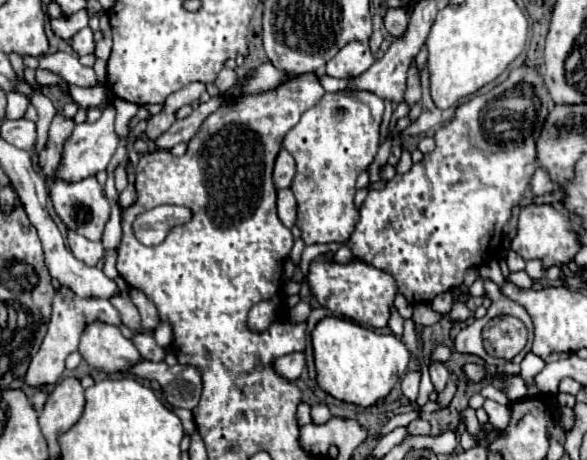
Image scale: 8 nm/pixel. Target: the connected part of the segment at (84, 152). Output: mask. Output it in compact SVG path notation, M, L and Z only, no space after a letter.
M108 107L96 123L80 123L80 125L74 127L72 135L64 143L60 167L56 169L54 175L50 175L46 179L62 179L62 181L68 181L68 183L76 183L76 181L82 181L86 177L92 177L98 171L106 169L116 147L118 147L118 135L114 133L114 109Z

